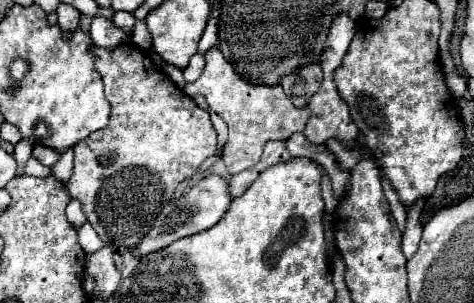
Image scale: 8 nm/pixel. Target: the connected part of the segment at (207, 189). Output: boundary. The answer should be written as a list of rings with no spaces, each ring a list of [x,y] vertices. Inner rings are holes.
[[[208,176],[208,178],[200,180],[196,186],[192,186],[188,194],[184,194],[182,198],[172,200],[168,206],[164,206],[160,216],[154,220],[154,226],[150,228],[150,232],[138,242],[138,246],[132,248],[132,254],[146,256],[150,252],[158,252],[158,250],[170,246],[172,242],[176,242],[184,236],[204,232],[224,216],[228,206],[230,206],[230,194],[228,194],[226,180],[222,176]]]

